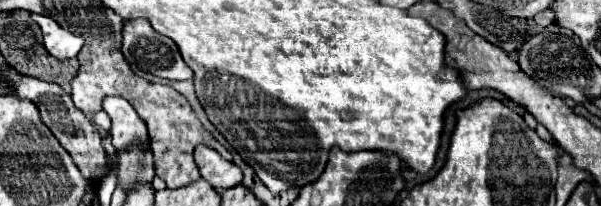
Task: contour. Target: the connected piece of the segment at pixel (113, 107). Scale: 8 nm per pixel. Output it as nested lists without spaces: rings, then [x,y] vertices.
[[[106,96],[102,100],[102,108],[112,118],[112,144],[114,148],[124,148],[132,140],[148,140],[146,124],[136,116],[132,104],[120,96]]]

